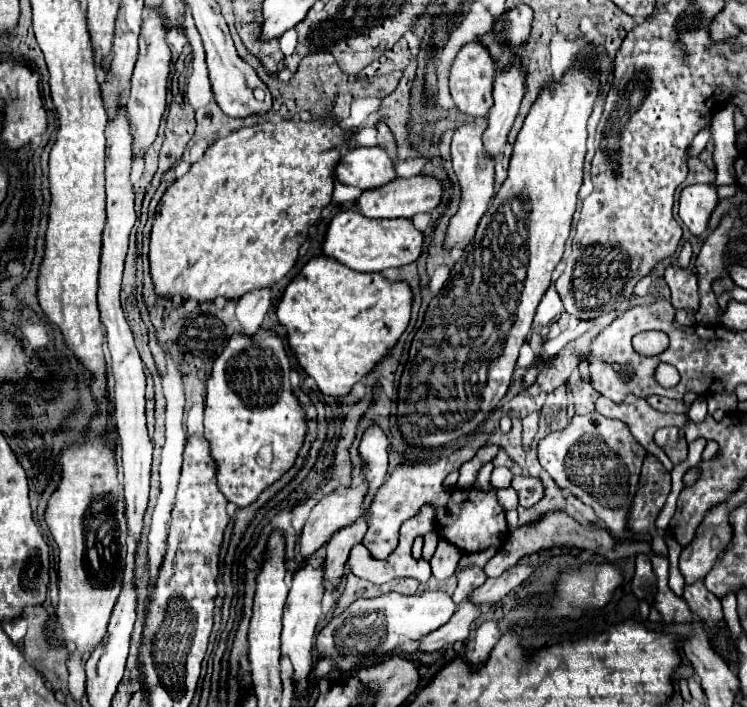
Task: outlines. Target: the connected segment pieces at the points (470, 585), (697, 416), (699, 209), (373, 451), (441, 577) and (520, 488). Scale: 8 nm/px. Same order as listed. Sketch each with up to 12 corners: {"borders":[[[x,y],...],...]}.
{"borders":[[[477,565],[457,569],[455,603],[465,601],[485,583]],[[698,397],[690,406],[688,417],[701,422],[707,415],[707,401]],[[717,187],[681,191],[679,217],[699,237],[715,211]],[[373,425],[359,453],[369,483],[367,503],[385,481],[387,437]],[[439,539],[431,559],[433,577],[445,581],[455,573],[459,549]],[[513,477],[519,505],[529,509],[543,499],[541,479]]]}

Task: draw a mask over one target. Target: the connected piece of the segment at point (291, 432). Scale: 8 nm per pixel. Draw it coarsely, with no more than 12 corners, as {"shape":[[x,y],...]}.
{"shape":[[273,329],[233,333],[207,379],[219,491],[247,507],[307,435]]}

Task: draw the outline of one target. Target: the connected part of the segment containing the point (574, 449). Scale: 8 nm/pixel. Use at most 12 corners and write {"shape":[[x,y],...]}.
{"shape":[[575,415],[541,467],[625,535],[647,451],[625,423]]}

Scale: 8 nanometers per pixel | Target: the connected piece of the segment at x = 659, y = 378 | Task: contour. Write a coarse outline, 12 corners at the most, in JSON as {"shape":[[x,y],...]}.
{"shape":[[660,363],[655,372],[656,381],[664,388],[676,386],[678,371]]}

